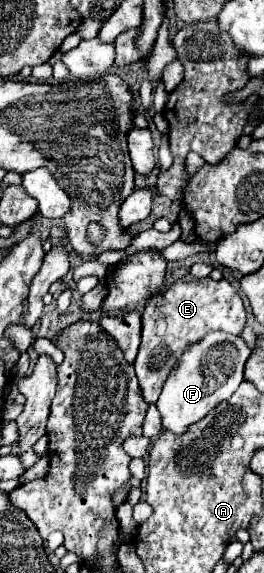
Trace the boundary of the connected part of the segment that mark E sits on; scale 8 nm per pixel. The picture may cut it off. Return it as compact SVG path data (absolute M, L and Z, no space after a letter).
M191 274L183 276L169 288L165 288L165 304L157 308L155 304L143 310L143 332L141 332L141 346L135 360L135 372L139 384L143 388L145 402L157 402L163 382L167 374L177 364L181 350L189 344L197 342L203 332L209 330L223 330L229 334L241 334L245 328L245 306L239 292L233 288L229 280L213 280L213 278L195 278Z

